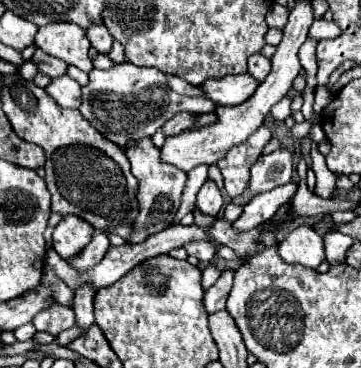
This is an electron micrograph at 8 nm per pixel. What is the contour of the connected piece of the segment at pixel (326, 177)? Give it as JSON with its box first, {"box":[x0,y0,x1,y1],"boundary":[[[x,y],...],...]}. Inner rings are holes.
{"box":[311,143,335,199],"boundary":[[[311,143],[311,167],[317,175],[317,185],[315,185],[315,195],[329,199],[335,191],[335,175],[329,171],[325,157],[319,153],[317,143]]]}

